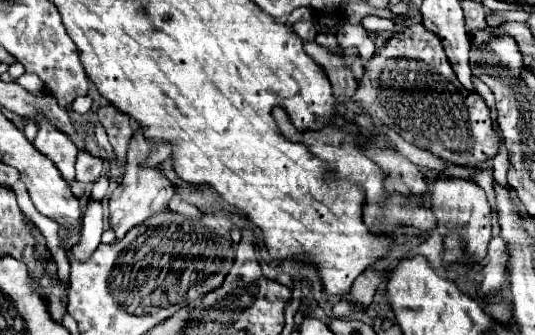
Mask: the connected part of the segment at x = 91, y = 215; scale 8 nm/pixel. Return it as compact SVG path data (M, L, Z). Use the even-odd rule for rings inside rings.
M91 200L87 206L87 212L83 216L83 230L81 230L81 242L73 248L73 256L77 260L89 258L95 248L101 244L103 234L103 206L99 200Z

